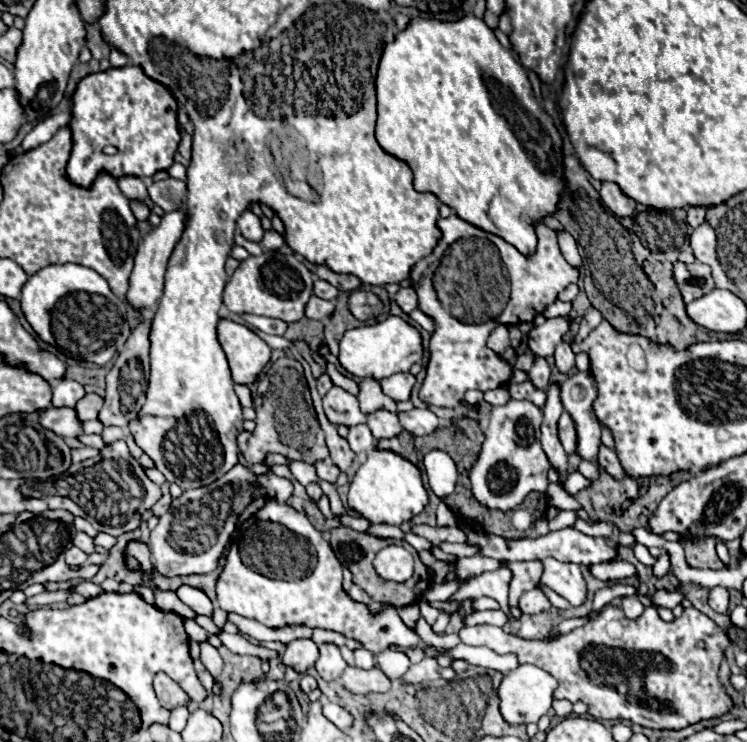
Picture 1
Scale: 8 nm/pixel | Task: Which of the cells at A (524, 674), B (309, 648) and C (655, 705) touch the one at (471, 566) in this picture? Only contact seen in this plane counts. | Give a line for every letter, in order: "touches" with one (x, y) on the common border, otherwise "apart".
A: apart
B: apart
C: apart

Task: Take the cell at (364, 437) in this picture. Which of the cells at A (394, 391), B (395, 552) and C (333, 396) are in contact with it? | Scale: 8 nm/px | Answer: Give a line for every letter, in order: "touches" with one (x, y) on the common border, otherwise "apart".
A: apart
B: apart
C: touches (358, 423)

